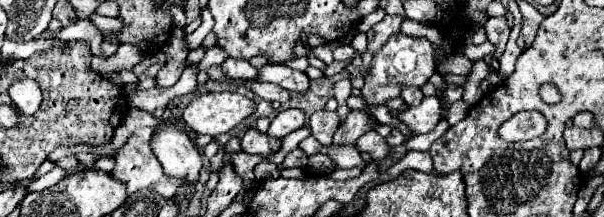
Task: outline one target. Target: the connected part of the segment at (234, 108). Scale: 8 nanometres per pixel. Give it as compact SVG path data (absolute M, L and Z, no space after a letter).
M203 93L183 111L183 121L197 135L223 135L257 111L255 101L241 93Z

